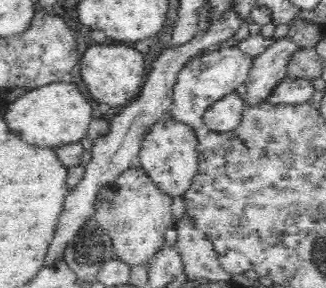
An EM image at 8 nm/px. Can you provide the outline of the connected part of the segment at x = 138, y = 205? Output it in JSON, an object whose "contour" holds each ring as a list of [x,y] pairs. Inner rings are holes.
{"contour":[[[134,164],[123,171],[113,183],[99,189],[95,203],[95,217],[98,227],[112,239],[116,258],[129,267],[150,265],[159,249],[165,245],[165,233],[174,224],[171,213],[172,199],[160,193],[144,169]]]}

